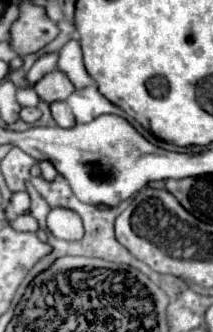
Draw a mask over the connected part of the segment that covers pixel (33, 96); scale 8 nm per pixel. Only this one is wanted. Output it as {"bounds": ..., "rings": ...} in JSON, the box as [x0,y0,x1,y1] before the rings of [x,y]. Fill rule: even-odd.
{"bounds":[17,88,39,106],"rings":[[[19,88],[17,90],[17,102],[21,106],[37,106],[39,104],[39,96],[33,88]]]}

